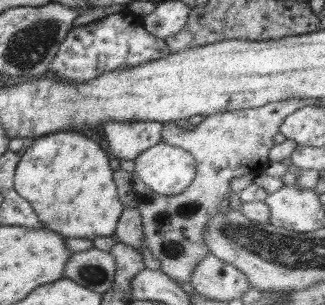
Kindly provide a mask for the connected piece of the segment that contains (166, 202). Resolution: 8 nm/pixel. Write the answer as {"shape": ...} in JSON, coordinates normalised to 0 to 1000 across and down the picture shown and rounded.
{"shape":[[[886,325],[874,334],[840,334],[815,341],[806,351],[763,354],[751,361],[720,361],[714,367],[677,367],[631,380],[628,400],[588,420],[548,416],[535,400],[502,407],[495,456],[514,472],[572,492],[603,531],[603,574],[585,613],[560,630],[560,639],[495,643],[443,607],[443,597],[415,570],[394,567],[388,557],[357,557],[351,570],[351,600],[363,616],[363,652],[382,682],[412,679],[431,692],[440,728],[440,774],[449,777],[455,816],[471,846],[492,856],[492,889],[514,898],[538,921],[585,925],[588,898],[597,892],[609,859],[640,839],[646,823],[628,803],[625,761],[643,731],[643,721],[671,698],[698,698],[708,679],[708,613],[720,584],[778,570],[785,580],[800,567],[818,564],[828,548],[828,498],[843,482],[843,446],[858,433],[865,403],[929,351],[929,325]]]}

